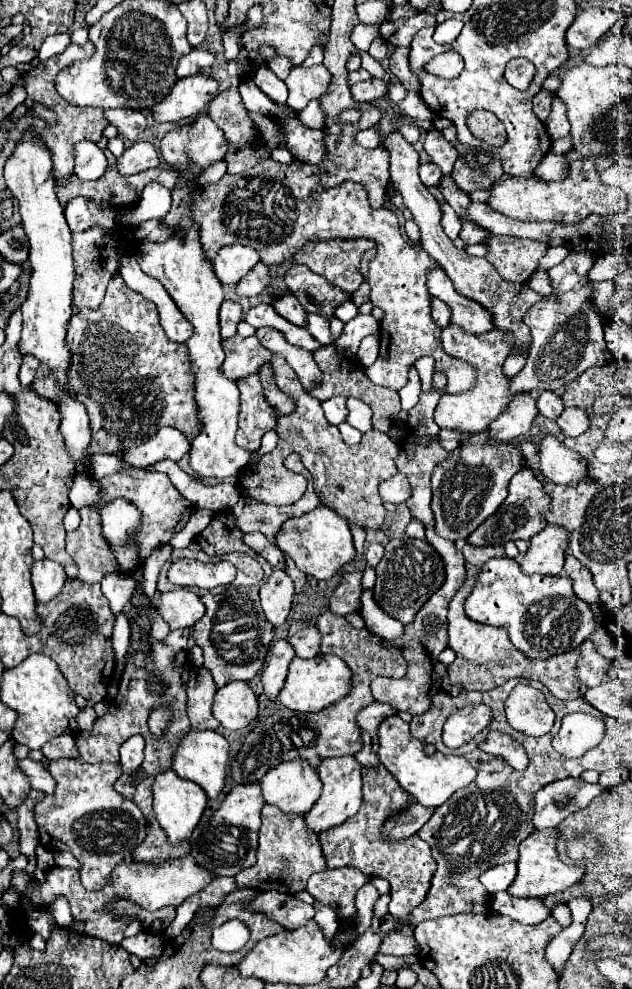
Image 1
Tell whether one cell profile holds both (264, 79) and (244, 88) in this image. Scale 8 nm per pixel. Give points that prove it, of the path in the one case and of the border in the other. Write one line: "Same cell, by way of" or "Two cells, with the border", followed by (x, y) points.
Two cells, with the border (250, 80), (273, 103), (285, 107)

